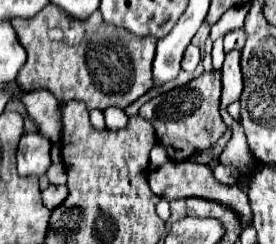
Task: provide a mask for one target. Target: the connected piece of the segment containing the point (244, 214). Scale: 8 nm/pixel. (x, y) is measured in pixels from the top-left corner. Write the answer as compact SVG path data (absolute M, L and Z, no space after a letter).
M169 161L165 165L161 165L159 169L149 173L149 185L151 191L155 195L163 195L165 199L177 199L177 197L205 197L205 199L215 199L221 201L225 205L231 205L243 219L243 225L247 225L251 221L251 207L247 193L241 190L238 185L225 185L219 183L213 177L213 171L209 169L209 165L197 163L193 165L193 161Z

